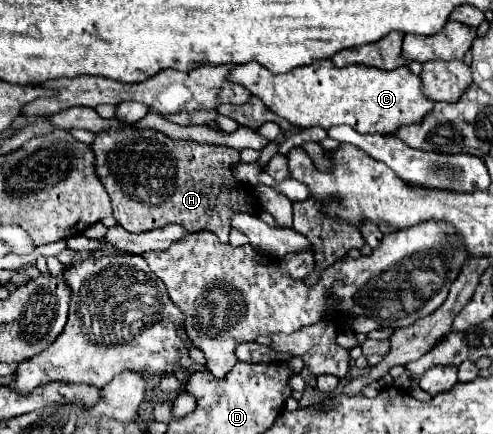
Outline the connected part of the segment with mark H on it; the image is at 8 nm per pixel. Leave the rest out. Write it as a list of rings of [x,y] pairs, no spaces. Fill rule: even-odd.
[[[124,126],[124,128],[110,128],[104,132],[98,132],[92,144],[92,150],[96,154],[98,176],[112,198],[114,218],[128,232],[146,232],[146,230],[162,228],[168,224],[180,224],[188,232],[210,230],[222,242],[228,242],[230,218],[232,218],[230,214],[258,212],[258,204],[254,204],[252,192],[248,194],[248,190],[244,190],[240,182],[236,182],[236,178],[232,176],[232,166],[240,162],[240,152],[234,148],[170,140],[168,136],[156,130],[140,130],[140,128]]]

